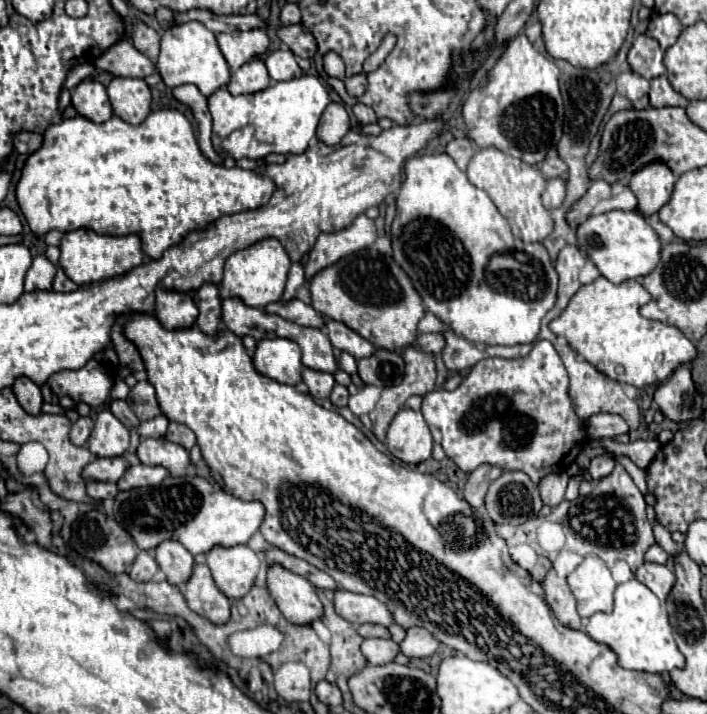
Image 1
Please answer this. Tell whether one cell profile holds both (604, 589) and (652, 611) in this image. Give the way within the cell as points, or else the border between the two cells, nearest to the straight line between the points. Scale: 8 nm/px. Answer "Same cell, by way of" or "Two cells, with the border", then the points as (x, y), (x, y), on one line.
Two cells, with the border (580, 617), (592, 617), (594, 613), (609, 613), (613, 611), (616, 583), (612, 579), (612, 573), (608, 569), (609, 566)

